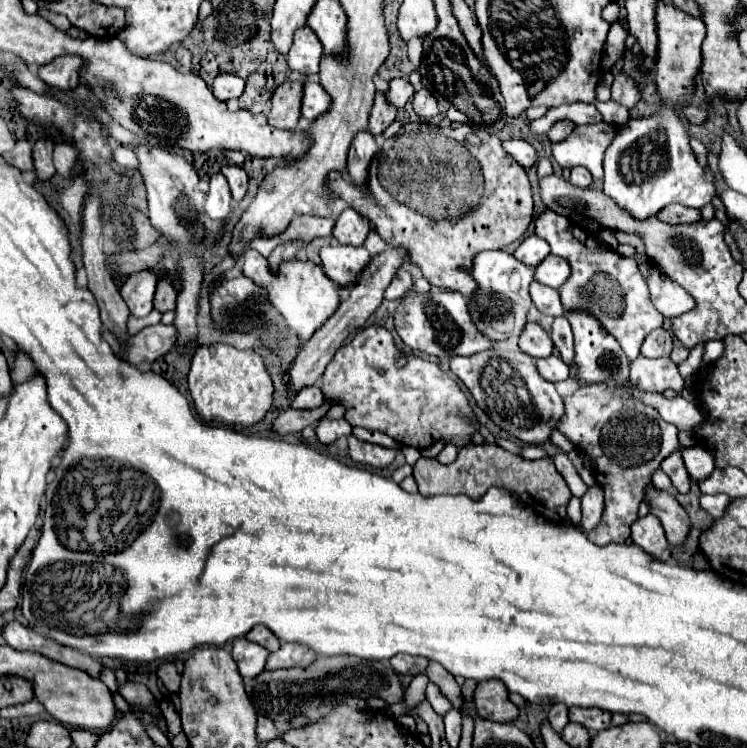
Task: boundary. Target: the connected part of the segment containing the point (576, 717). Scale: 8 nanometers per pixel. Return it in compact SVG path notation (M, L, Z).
M570 708L570 720L584 724L592 732L606 730L610 726L612 714L600 708Z

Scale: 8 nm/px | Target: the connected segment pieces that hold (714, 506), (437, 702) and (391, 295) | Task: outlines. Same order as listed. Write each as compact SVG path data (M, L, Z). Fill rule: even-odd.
M714 494L714 496L700 496L700 506L714 518L720 518L728 506L730 498L726 494Z
M428 684L428 688L426 688L426 700L432 704L432 708L434 708L434 712L438 712L438 714L446 714L450 708L452 708L452 704L450 704L450 700L440 692L440 688L436 688L436 684Z
M400 270L396 274L396 280L392 280L392 284L386 288L384 298L386 300L400 300L402 296L406 296L410 292L410 288L412 288L412 276L410 276L410 272Z

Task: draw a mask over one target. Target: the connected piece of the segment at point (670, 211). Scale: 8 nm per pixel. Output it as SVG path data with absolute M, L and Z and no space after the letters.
M670 204L668 208L662 208L658 212L658 218L666 224L692 224L692 222L700 222L702 214L698 208L688 208L682 204Z

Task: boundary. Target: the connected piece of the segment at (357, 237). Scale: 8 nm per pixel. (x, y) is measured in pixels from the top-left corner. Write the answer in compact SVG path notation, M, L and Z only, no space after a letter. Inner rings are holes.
M346 208L338 216L334 230L332 230L336 240L340 244L348 244L348 246L362 246L368 232L370 232L370 220L362 214L358 214L354 208Z

